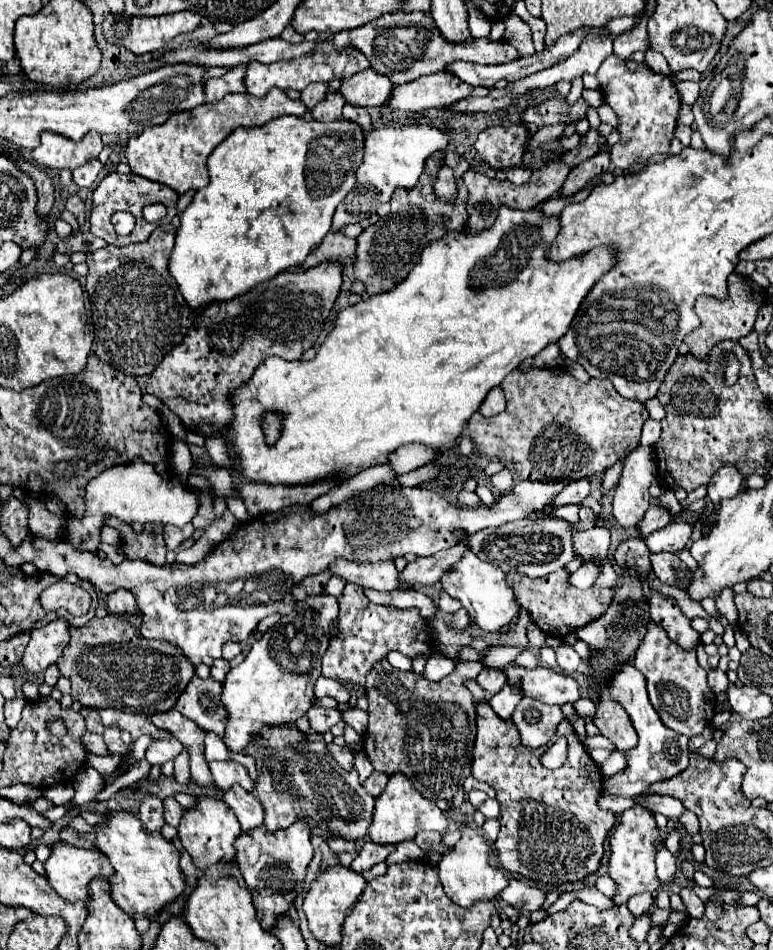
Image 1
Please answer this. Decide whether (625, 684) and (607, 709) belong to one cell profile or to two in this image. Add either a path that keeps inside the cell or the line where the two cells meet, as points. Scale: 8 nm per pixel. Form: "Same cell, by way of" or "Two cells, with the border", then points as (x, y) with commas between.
Two cells, with the border (608, 697), (619, 702), (624, 707), (638, 733), (639, 740), (637, 746), (625, 753)

